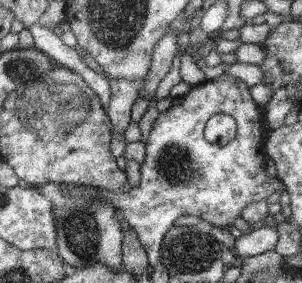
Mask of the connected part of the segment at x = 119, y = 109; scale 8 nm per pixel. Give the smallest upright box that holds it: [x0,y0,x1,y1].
[101,72,147,133]

